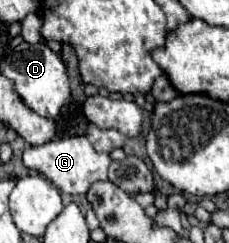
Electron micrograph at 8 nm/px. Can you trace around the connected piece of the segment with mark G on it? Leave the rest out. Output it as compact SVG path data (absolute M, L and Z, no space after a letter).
M69 137L69 139L57 139L57 141L51 141L51 143L27 149L23 153L23 163L25 163L25 167L43 173L63 193L85 195L91 189L93 183L107 181L111 157L107 153L103 153L103 155L95 153L91 143L85 137Z

